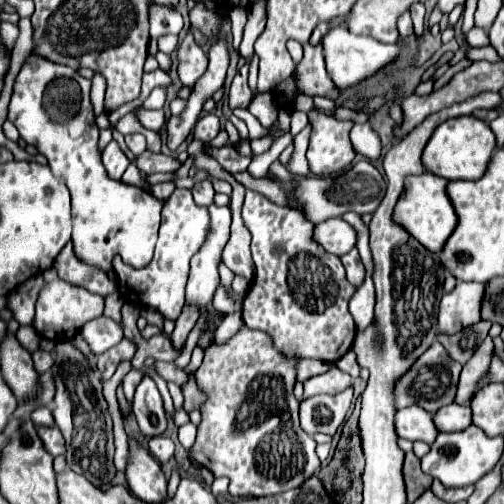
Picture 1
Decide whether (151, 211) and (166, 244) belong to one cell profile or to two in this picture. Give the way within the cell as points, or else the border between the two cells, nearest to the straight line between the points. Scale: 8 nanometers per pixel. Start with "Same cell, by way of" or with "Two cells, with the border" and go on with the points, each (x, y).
Two cells, with the border (112, 269), (112, 261), (116, 256), (120, 257), (125, 264), (133, 266), (133, 268), (142, 268), (151, 262), (158, 240), (161, 211), (166, 200)

